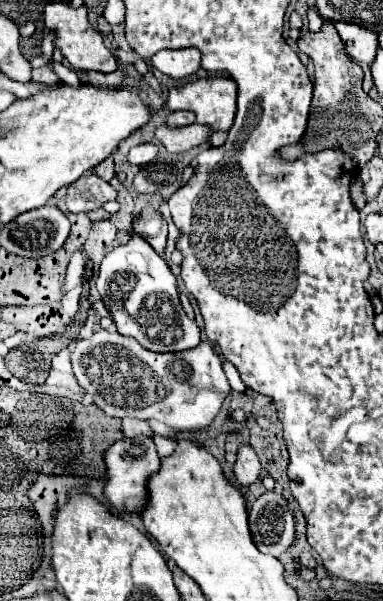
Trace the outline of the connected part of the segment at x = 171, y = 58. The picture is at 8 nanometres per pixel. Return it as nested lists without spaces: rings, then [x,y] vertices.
[[[196,48],[162,50],[152,56],[152,64],[166,76],[174,80],[182,80],[186,76],[192,76],[200,68],[200,56],[202,54]]]

